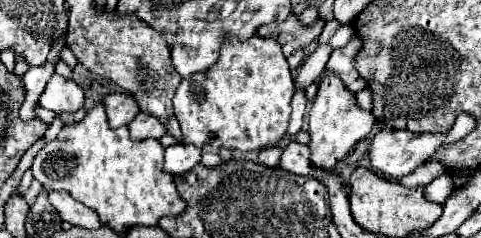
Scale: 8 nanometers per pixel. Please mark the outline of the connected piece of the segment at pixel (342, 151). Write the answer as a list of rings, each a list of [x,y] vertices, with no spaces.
[[[324,73],[320,81],[308,119],[310,119],[310,127],[308,127],[310,161],[316,169],[322,169],[322,171],[334,171],[336,163],[342,161],[350,153],[350,149],[372,131],[376,123],[374,115],[358,109],[354,103],[354,95],[346,91],[346,87],[342,87],[342,81],[336,75],[330,75],[330,73]]]

